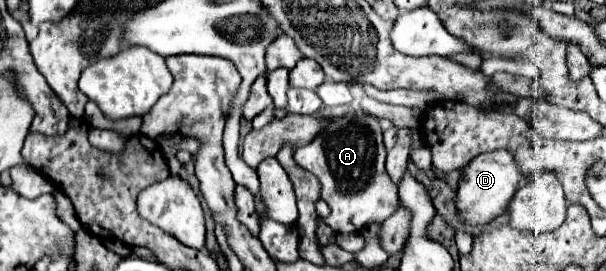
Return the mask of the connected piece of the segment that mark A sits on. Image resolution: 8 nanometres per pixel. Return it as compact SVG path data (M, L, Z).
M345 115L341 119L333 119L323 133L319 133L315 137L315 141L297 147L295 151L295 161L315 173L321 181L321 199L329 205L331 213L329 217L321 219L323 223L327 223L335 233L355 233L365 229L365 225L371 223L383 223L387 217L391 217L397 211L397 187L391 181L391 177L387 175L385 169L385 145L383 145L383 133L381 127L377 123L377 117L367 117L363 121L363 117L359 115Z

